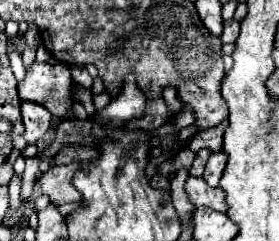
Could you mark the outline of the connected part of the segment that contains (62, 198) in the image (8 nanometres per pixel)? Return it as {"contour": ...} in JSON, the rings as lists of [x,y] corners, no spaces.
{"contour":[[[70,163],[70,165],[54,165],[46,173],[42,173],[40,181],[40,193],[50,197],[52,205],[64,205],[64,203],[76,203],[80,201],[80,193],[72,189],[72,173],[80,167],[80,163]]]}

